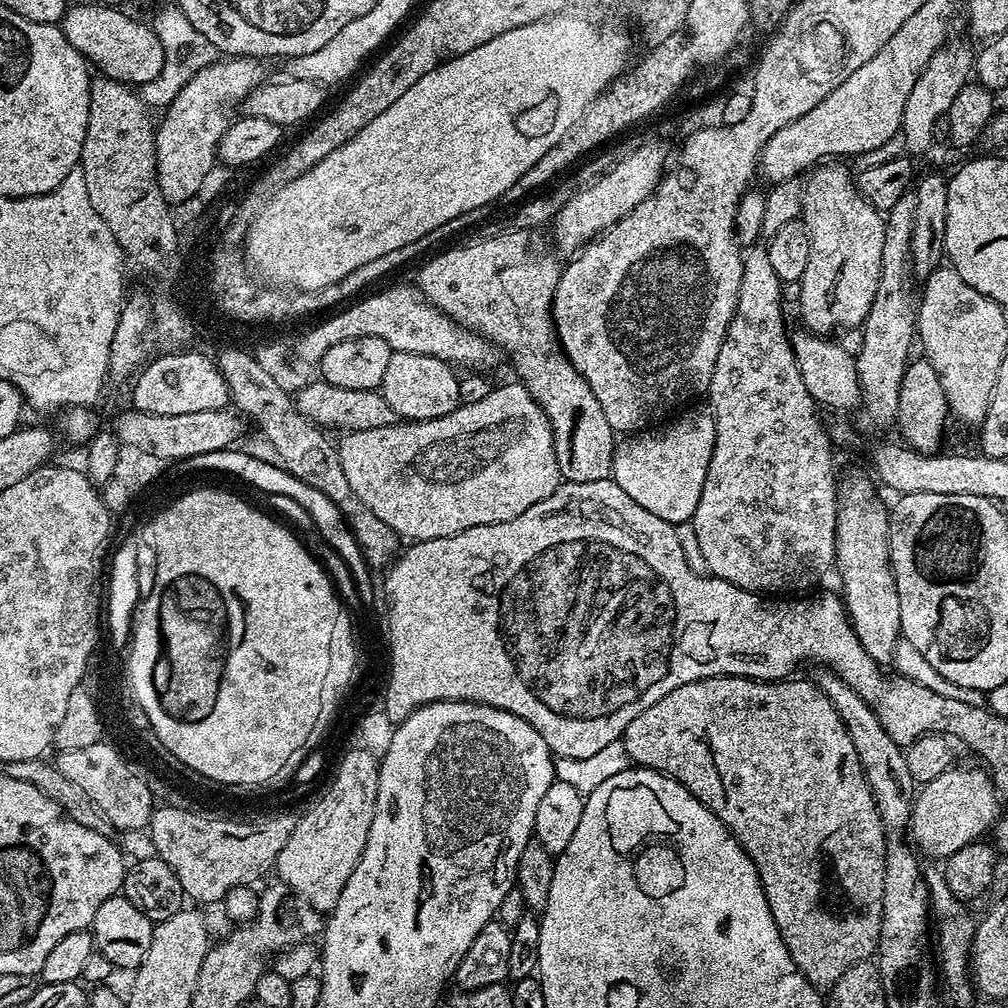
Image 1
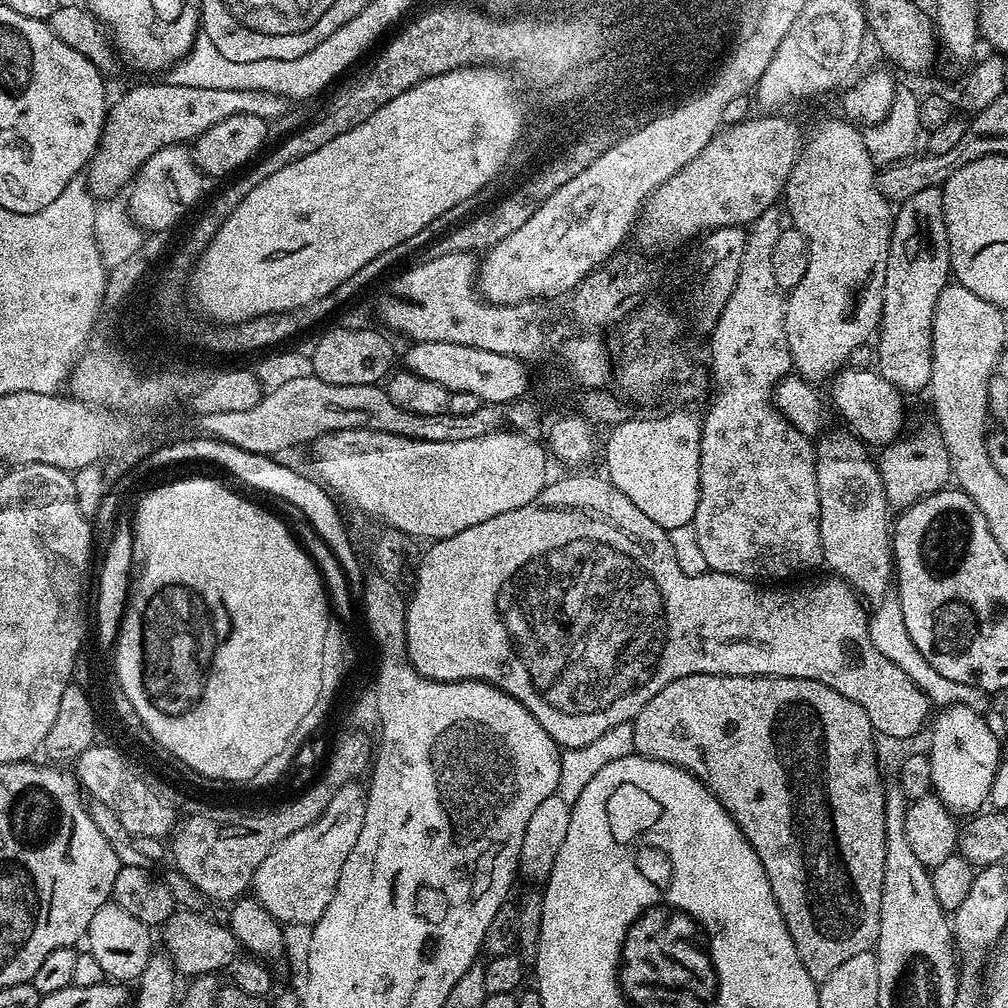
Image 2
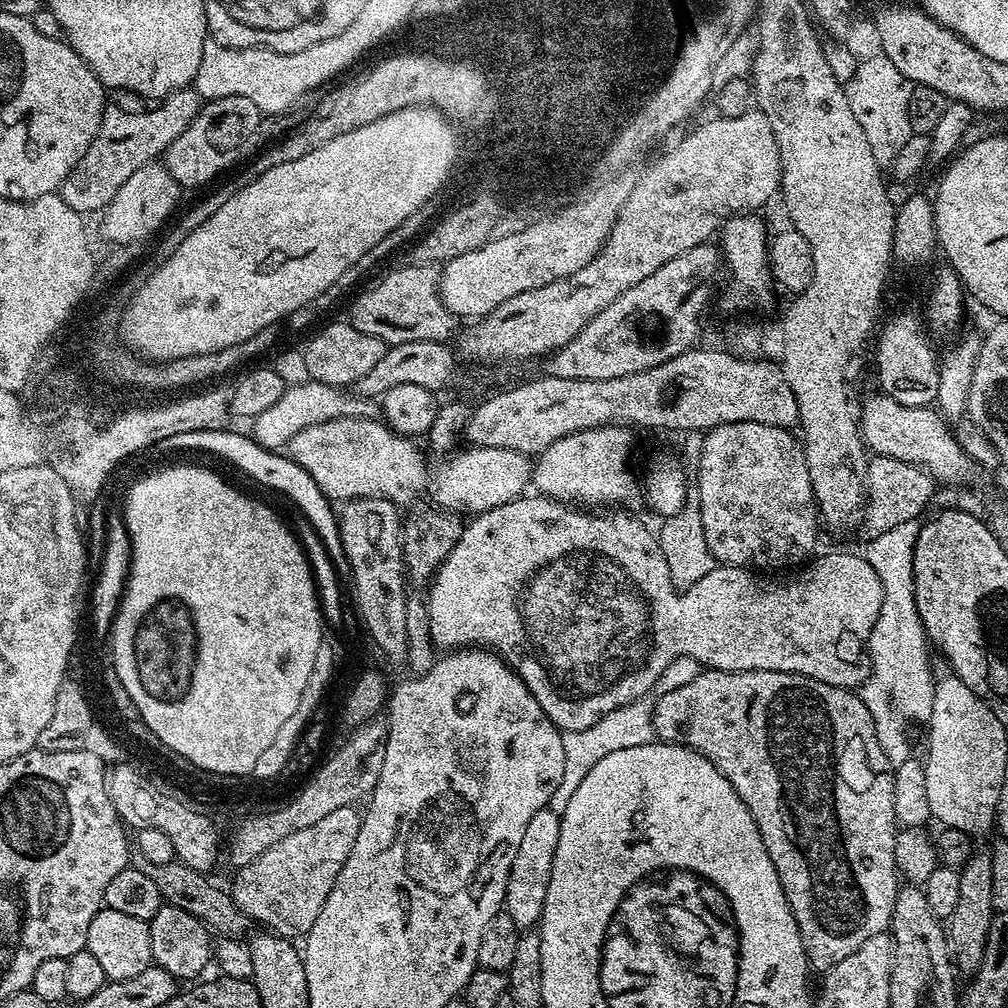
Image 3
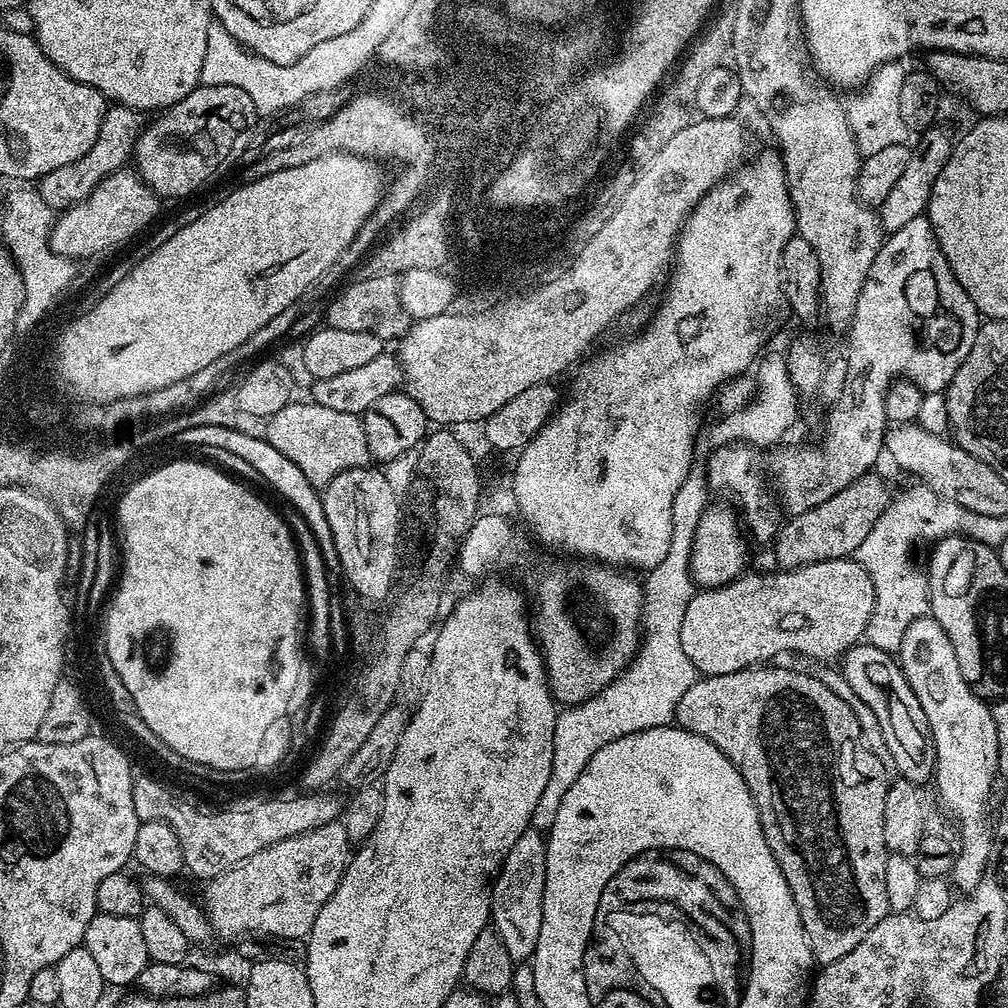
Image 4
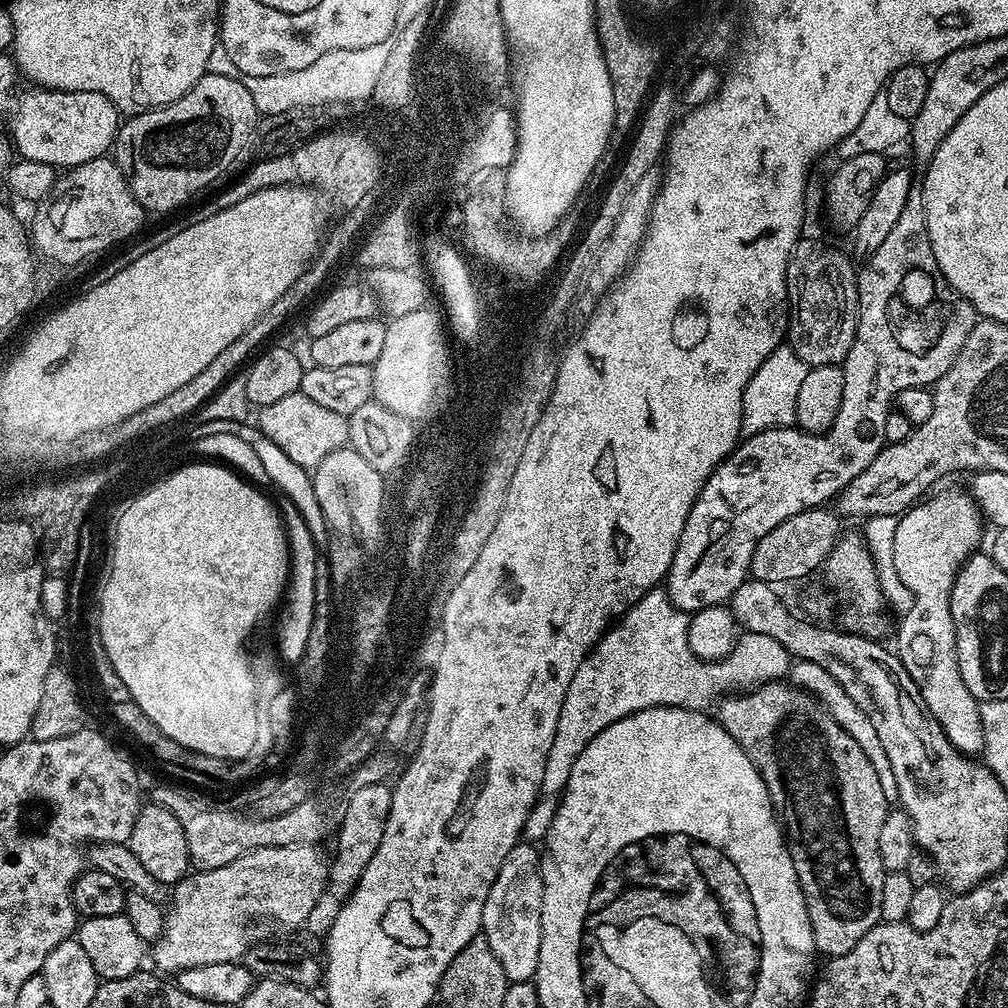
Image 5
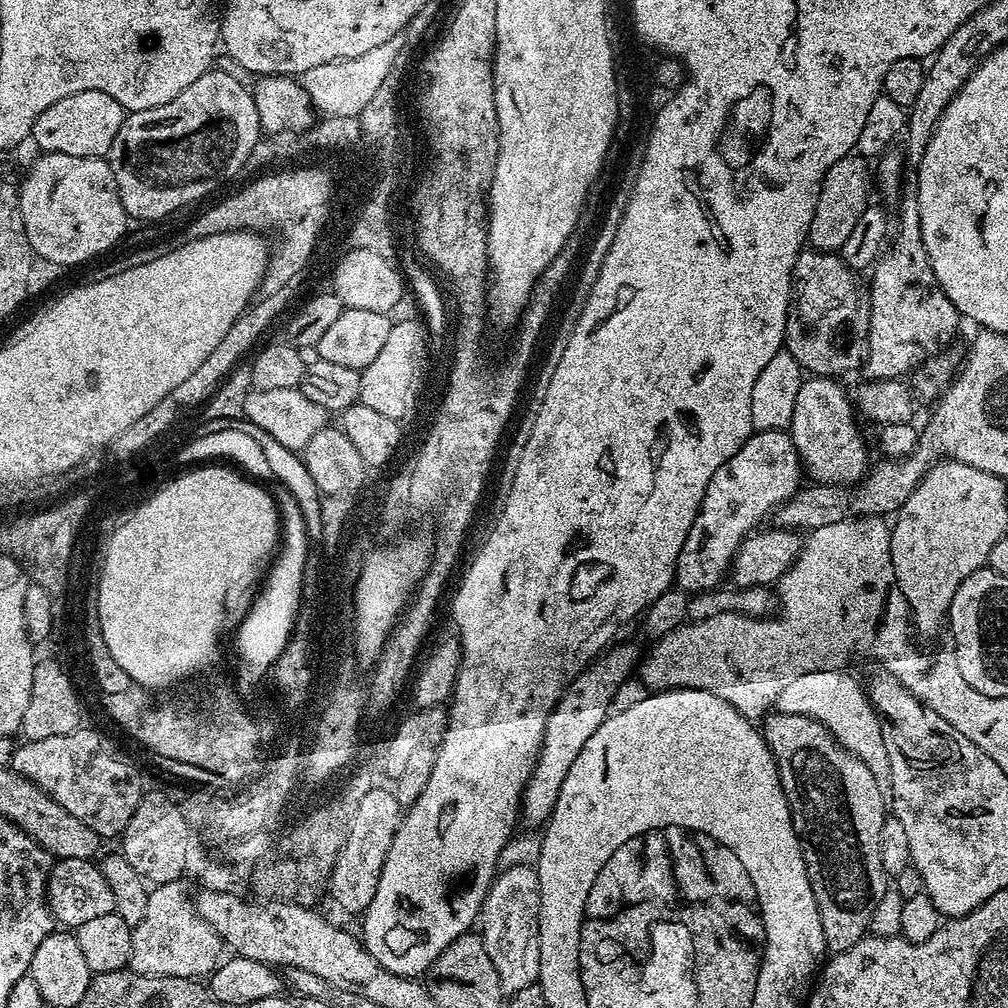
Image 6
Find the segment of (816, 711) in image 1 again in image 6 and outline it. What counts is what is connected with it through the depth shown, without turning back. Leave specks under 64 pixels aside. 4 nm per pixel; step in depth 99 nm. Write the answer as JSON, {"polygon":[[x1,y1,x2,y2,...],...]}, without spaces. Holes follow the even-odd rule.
{"polygon":[[773,711,763,721,762,735,778,766,792,825,800,837,806,874,822,918,825,949,832,954,850,950,868,932,870,914,890,887,878,854,886,798,866,762,843,748,822,722]]}

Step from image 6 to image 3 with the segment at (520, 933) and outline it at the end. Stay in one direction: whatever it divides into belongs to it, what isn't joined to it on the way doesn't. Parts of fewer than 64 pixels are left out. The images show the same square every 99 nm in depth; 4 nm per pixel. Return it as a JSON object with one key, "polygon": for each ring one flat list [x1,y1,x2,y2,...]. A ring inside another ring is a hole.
{"polygon":[[551,807,543,808,534,814,534,818,530,818,526,831,522,833,522,842,518,842,506,882,503,911,514,918,517,928,521,930,532,930,539,925,542,906,546,902,546,886,550,882,554,850,558,850,559,829,560,813,553,812]]}

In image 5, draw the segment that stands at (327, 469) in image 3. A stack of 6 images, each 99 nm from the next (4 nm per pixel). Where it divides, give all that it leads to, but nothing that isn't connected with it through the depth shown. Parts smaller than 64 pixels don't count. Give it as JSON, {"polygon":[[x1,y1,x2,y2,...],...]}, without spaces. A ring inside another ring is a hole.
{"polygon":[[295,392,286,394,278,402,270,402,270,406,259,409,259,427,278,446,278,450,285,452,298,466,315,470,322,458,334,450,348,444,348,422,342,414,334,414,334,410,326,410,318,406,318,402,310,402,303,394]]}

